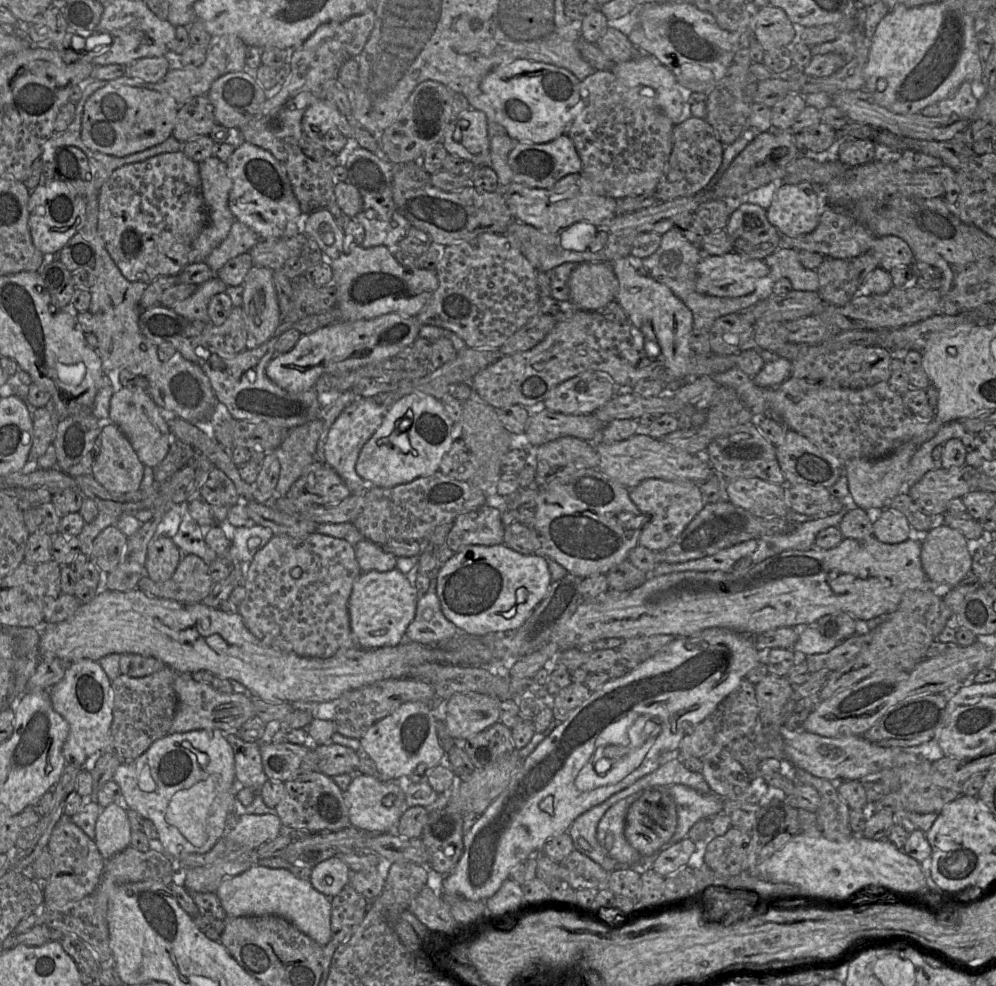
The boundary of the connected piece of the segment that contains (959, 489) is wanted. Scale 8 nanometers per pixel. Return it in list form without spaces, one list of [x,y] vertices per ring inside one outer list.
[[[967,464],[958,468],[928,471],[908,490],[913,502],[932,517],[942,517],[948,502],[977,489],[980,469]]]

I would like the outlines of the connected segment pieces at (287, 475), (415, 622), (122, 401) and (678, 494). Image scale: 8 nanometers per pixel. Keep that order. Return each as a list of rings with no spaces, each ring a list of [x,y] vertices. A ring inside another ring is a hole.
[[[317,418],[287,431],[280,446],[273,452],[280,464],[274,499],[285,497],[305,468],[316,460],[316,448],[322,431]]]
[[[438,567],[428,575],[430,585],[426,593],[418,599],[414,619],[408,625],[404,640],[423,645],[438,645],[457,635],[457,627],[443,615],[436,592]]]
[[[123,387],[115,391],[110,400],[109,419],[117,425],[129,439],[140,462],[154,468],[159,465],[169,451],[171,432],[166,414],[155,404],[148,392],[141,388]]]
[[[647,479],[630,489],[629,495],[637,508],[647,516],[639,545],[655,552],[664,551],[672,545],[706,505],[699,484],[689,480]]]

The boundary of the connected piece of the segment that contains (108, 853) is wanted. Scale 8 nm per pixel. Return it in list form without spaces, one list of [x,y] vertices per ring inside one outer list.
[[[111,803],[102,809],[94,842],[105,861],[122,852],[131,841],[131,827],[124,805]]]

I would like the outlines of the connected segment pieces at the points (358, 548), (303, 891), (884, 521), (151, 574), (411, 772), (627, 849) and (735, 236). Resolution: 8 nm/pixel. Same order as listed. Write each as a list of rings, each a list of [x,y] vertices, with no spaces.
[[[362,539],[354,545],[355,558],[362,572],[391,571],[396,566],[397,557],[386,552],[381,545]]]
[[[254,865],[223,881],[215,893],[227,916],[276,915],[291,922],[322,947],[332,938],[330,898],[317,891],[309,879],[297,878],[287,869]]]
[[[884,508],[874,514],[873,536],[882,543],[898,544],[914,535],[907,518],[899,512]]]
[[[152,538],[148,545],[145,575],[154,582],[164,582],[172,577],[181,558],[182,554],[172,538]]]
[[[420,701],[403,703],[360,738],[361,750],[373,760],[383,782],[425,781],[426,771],[444,762],[446,753],[436,733],[432,709]]]
[[[636,792],[616,802],[605,812],[597,826],[596,837],[599,844],[619,865],[631,866],[642,859],[641,854],[629,844],[624,834],[628,809],[642,793]]]
[[[742,204],[738,208],[734,208],[729,217],[729,220],[726,225],[726,233],[730,238],[732,244],[732,251],[737,252],[744,257],[749,257],[753,259],[765,260],[773,252],[778,249],[787,249],[781,248],[782,236],[781,234],[767,219],[767,211],[756,204]]]

